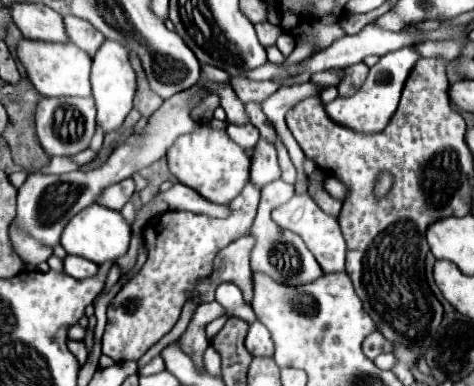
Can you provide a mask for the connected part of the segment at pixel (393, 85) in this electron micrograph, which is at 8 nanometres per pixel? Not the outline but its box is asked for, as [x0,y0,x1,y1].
[325,46,421,134]

